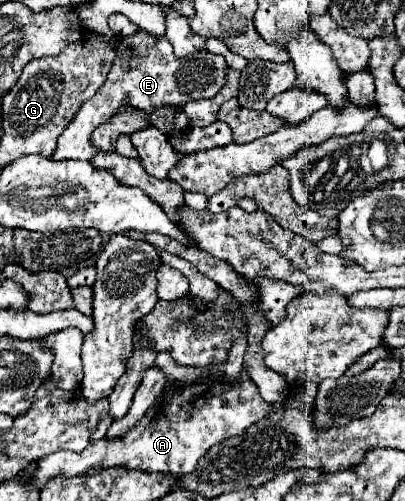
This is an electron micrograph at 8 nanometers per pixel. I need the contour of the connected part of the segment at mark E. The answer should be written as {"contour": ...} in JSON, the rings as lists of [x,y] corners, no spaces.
{"contour":[[[138,29],[134,35],[122,37],[122,45],[116,49],[114,65],[108,73],[106,83],[96,91],[96,95],[82,103],[74,119],[66,125],[64,133],[58,137],[58,147],[52,159],[86,159],[90,161],[96,153],[92,147],[92,131],[100,125],[108,115],[112,115],[122,105],[132,105],[144,109],[146,113],[162,111],[164,107],[180,107],[188,101],[212,99],[226,83],[228,65],[222,55],[214,55],[208,51],[192,53],[188,57],[176,57],[172,53],[172,45],[166,37],[158,37]]]}

